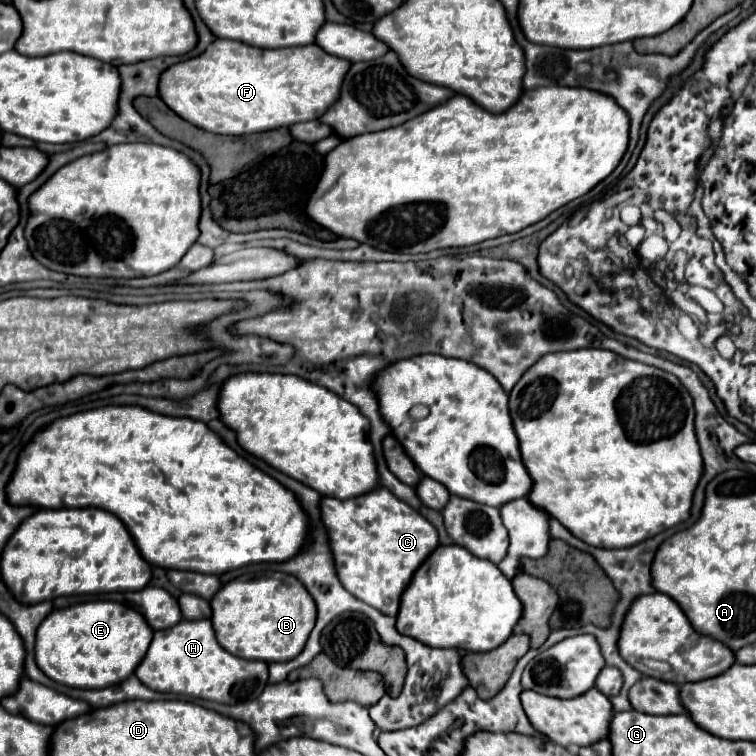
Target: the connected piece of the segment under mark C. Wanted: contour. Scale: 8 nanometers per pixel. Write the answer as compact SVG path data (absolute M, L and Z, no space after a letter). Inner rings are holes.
M384 486L352 500L322 498L322 522L330 534L334 564L342 586L388 616L398 614L400 596L414 572L440 546L436 528Z

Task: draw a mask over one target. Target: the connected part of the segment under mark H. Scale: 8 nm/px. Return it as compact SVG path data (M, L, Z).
M180 620L168 630L154 632L150 650L136 668L136 676L144 686L156 692L186 694L222 704L236 704L258 698L262 694L264 686L268 684L268 664L260 660L234 658L228 654L216 642L210 620Z

